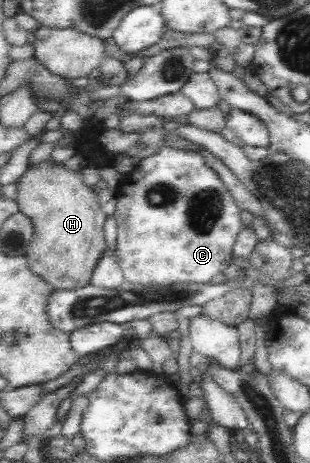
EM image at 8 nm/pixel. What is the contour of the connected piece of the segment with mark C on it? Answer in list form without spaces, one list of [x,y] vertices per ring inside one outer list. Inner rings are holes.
[[[161,146],[155,154],[142,158],[132,171],[122,176],[119,186],[115,190],[115,197],[116,205],[113,212],[113,220],[116,221],[117,225],[117,243],[114,252],[115,257],[117,258],[117,263],[123,272],[125,282],[131,282],[131,284],[139,284],[141,286],[147,285],[160,287],[191,282],[195,284],[209,284],[224,278],[228,268],[234,262],[235,242],[237,242],[239,232],[242,232],[243,226],[240,219],[242,210],[238,207],[236,200],[228,191],[228,188],[221,180],[221,177],[207,164],[207,161],[199,153]]]

